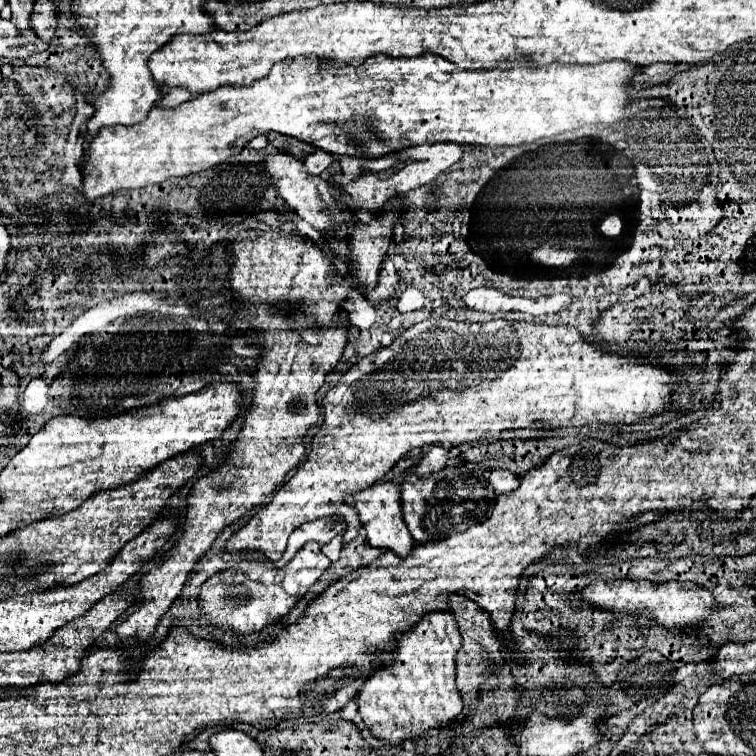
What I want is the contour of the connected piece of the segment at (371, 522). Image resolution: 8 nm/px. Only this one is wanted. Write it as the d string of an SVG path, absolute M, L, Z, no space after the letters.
M375 483L371 489L367 487L361 493L349 495L349 503L351 503L351 507L357 509L359 519L367 531L367 541L371 547L389 549L399 557L407 557L411 553L411 549L415 547L415 541L411 539L411 533L403 521L401 493L395 483Z

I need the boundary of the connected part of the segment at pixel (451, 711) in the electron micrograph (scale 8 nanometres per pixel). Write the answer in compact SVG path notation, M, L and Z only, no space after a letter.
M429 613L411 631L397 635L397 651L379 655L385 665L379 667L363 685L357 695L361 719L373 737L385 745L401 745L407 739L425 737L429 729L439 729L451 723L463 711L463 701L455 685L455 655L461 647L461 635L453 621L453 613Z

